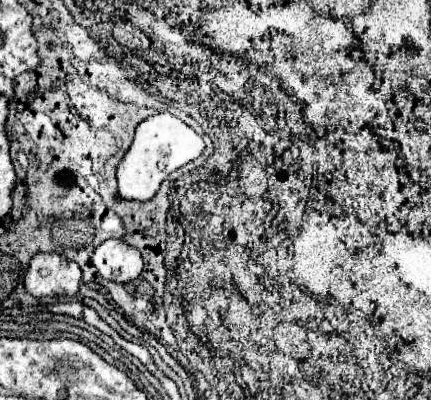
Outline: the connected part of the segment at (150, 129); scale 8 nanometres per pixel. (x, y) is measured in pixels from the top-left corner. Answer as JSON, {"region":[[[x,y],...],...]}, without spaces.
{"region":[[[157,113],[147,117],[135,127],[133,143],[117,165],[119,195],[123,199],[149,201],[159,191],[163,179],[173,171],[175,171],[175,115]]]}

